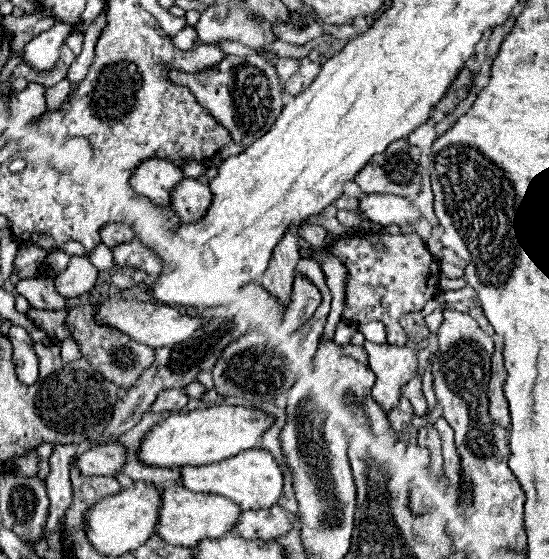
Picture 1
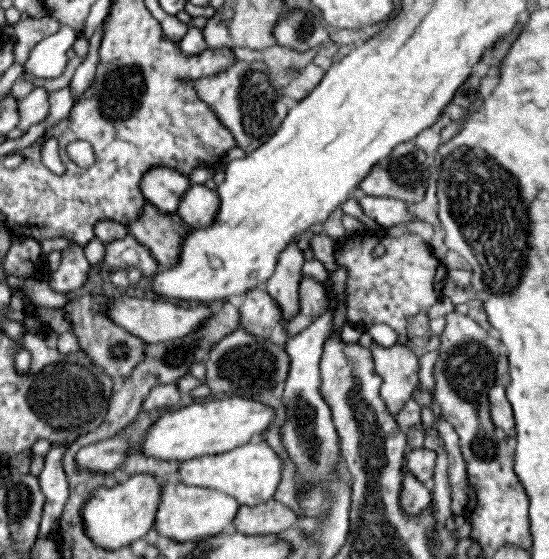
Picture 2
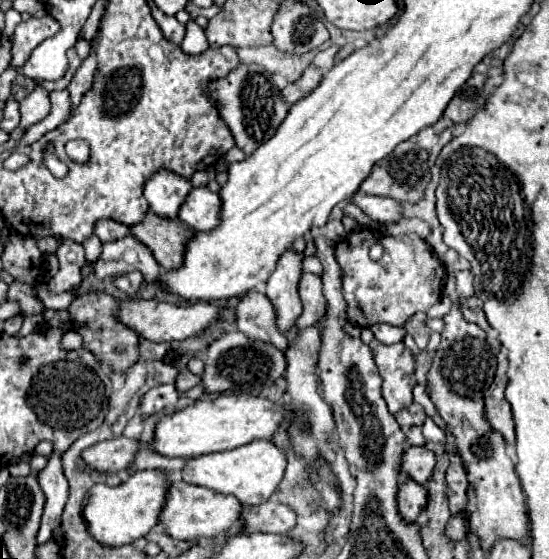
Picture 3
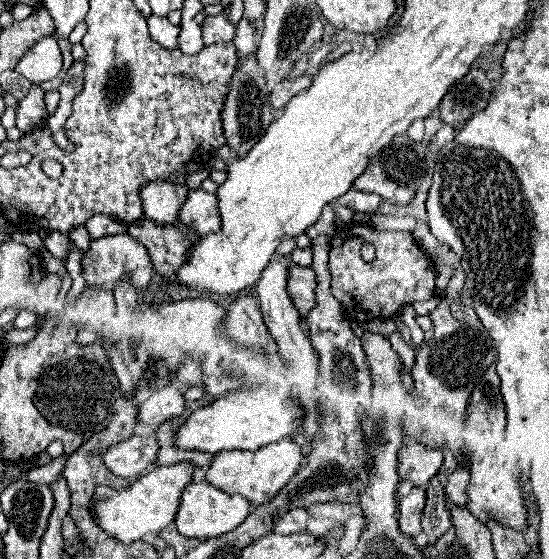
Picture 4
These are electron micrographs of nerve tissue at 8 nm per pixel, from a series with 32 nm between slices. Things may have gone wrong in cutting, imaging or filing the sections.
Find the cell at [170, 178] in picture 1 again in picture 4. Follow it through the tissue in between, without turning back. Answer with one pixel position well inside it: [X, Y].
[162, 201]

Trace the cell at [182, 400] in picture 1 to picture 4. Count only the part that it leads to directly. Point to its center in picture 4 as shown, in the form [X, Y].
[166, 404]

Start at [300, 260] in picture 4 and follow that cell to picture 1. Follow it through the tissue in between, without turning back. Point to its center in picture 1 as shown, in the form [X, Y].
[316, 451]

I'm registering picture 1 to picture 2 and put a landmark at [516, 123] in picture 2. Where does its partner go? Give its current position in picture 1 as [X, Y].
[511, 119]

